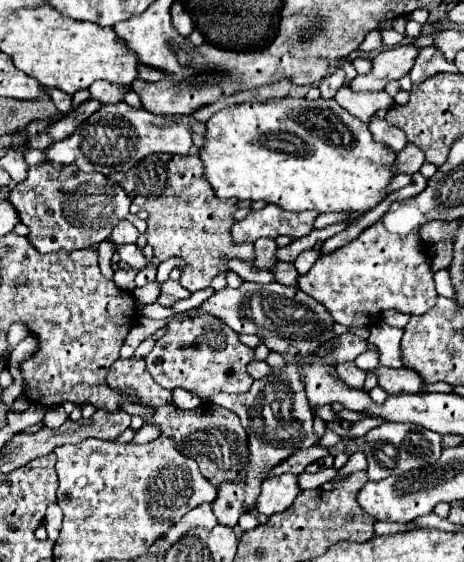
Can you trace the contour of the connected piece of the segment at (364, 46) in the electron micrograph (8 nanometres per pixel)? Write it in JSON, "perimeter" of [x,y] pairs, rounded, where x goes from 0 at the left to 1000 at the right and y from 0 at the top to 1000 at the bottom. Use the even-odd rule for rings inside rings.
{"perimeter":[[[808,53],[808,57],[795,57],[795,60],[787,64],[787,71],[778,75],[774,89],[778,89],[778,93],[800,93],[800,89],[813,89],[813,85],[821,85],[821,82],[825,82],[821,57]]]}

